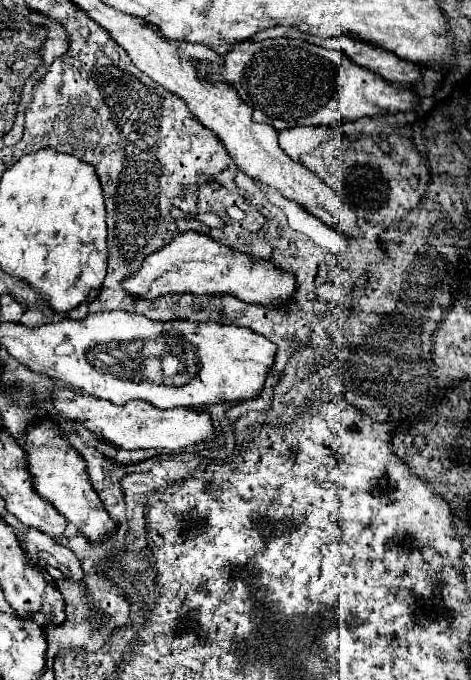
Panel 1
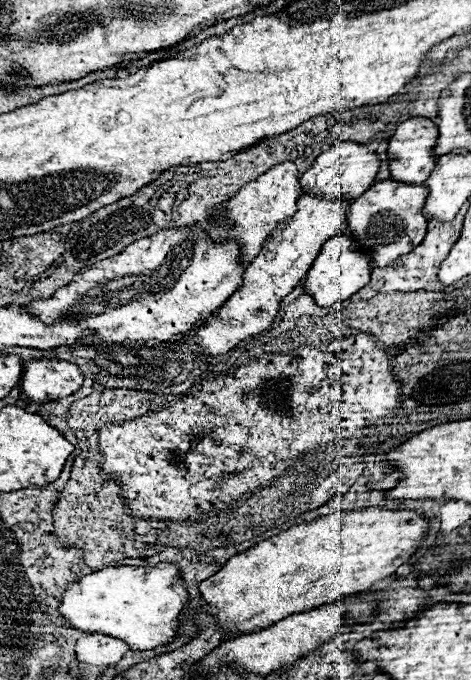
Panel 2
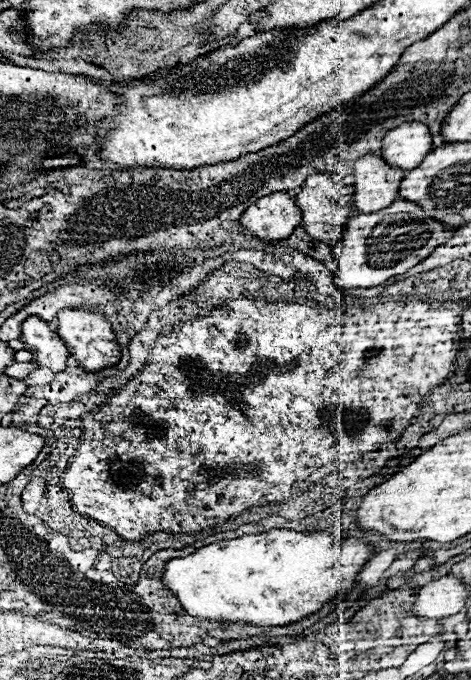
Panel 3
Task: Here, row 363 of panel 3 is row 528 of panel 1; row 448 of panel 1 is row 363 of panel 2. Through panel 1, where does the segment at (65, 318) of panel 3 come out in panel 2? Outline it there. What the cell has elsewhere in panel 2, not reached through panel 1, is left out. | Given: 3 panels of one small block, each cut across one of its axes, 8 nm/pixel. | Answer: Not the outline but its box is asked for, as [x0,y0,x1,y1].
[22,360,82,404]

